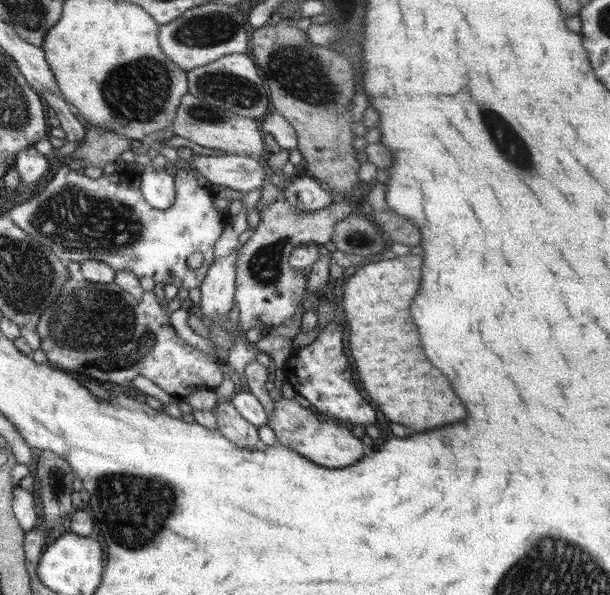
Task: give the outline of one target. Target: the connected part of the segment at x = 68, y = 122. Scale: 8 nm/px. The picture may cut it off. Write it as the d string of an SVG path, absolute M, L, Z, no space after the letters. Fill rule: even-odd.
M44 91L41 97L56 112L58 120L60 120L60 127L66 132L66 142L81 144L86 137L87 127L85 123L81 122L74 108L63 97L52 93L52 91Z

